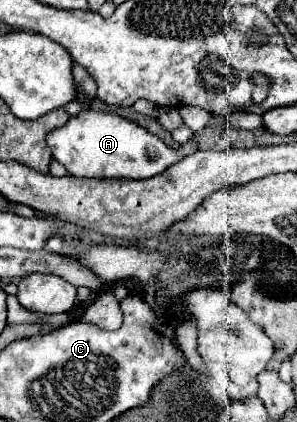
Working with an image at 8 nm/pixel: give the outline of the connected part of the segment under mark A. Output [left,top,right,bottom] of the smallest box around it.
[46,109,198,179]

